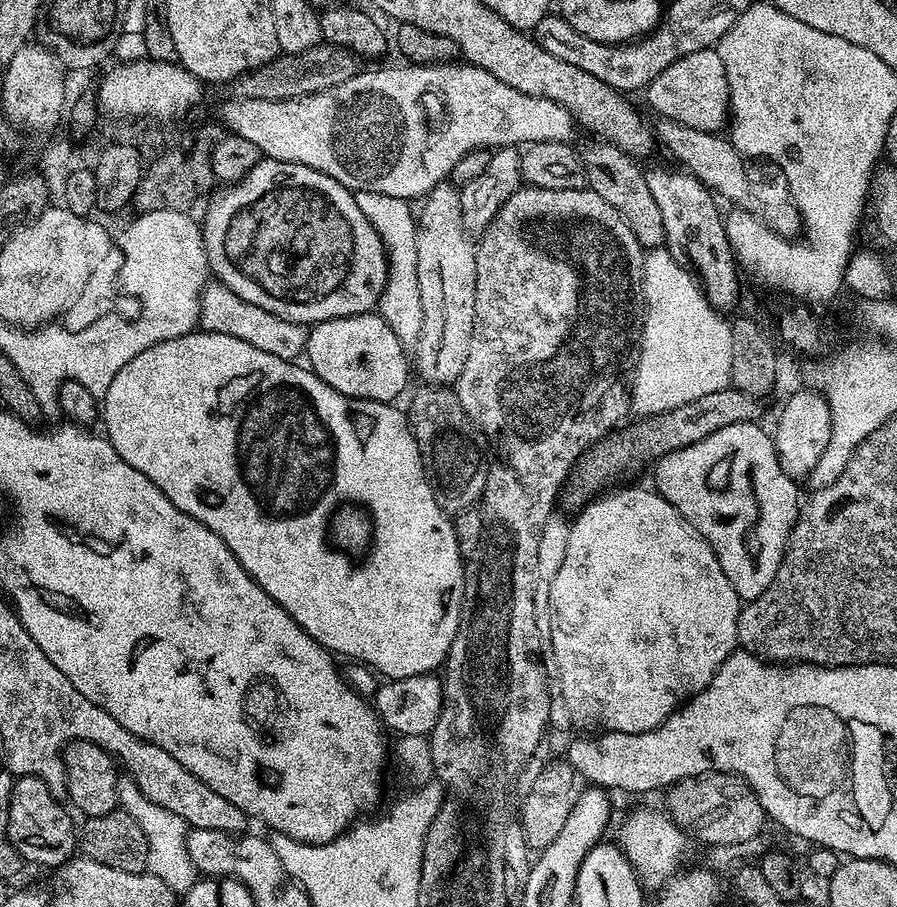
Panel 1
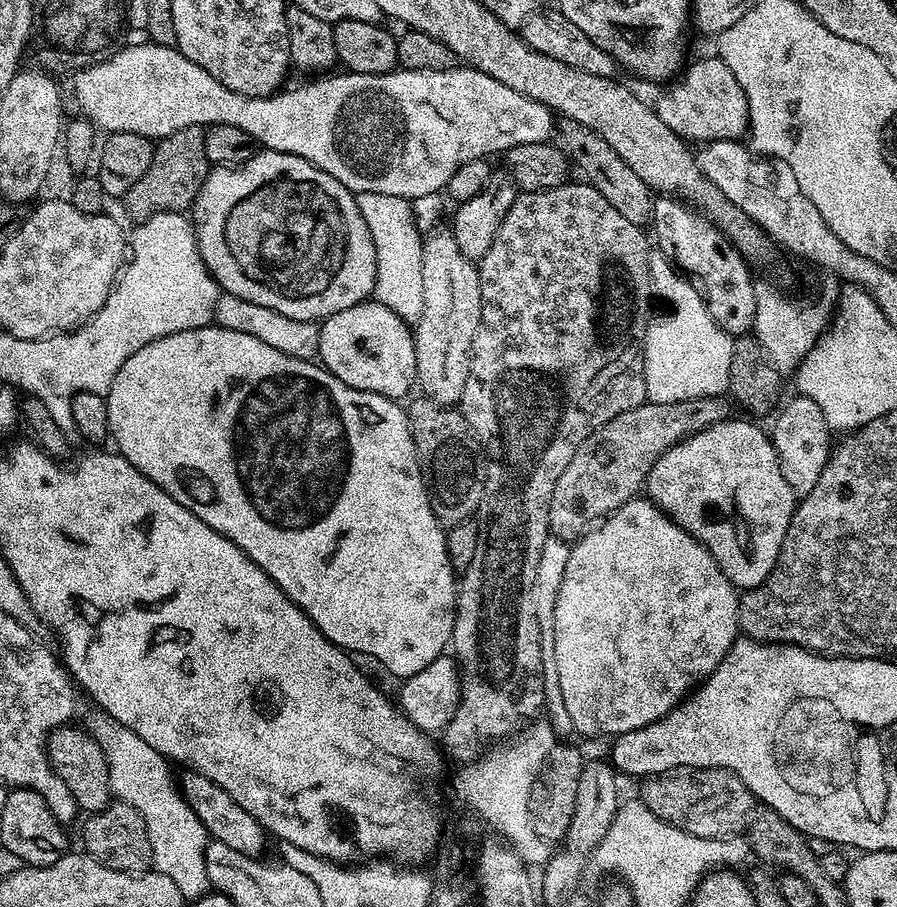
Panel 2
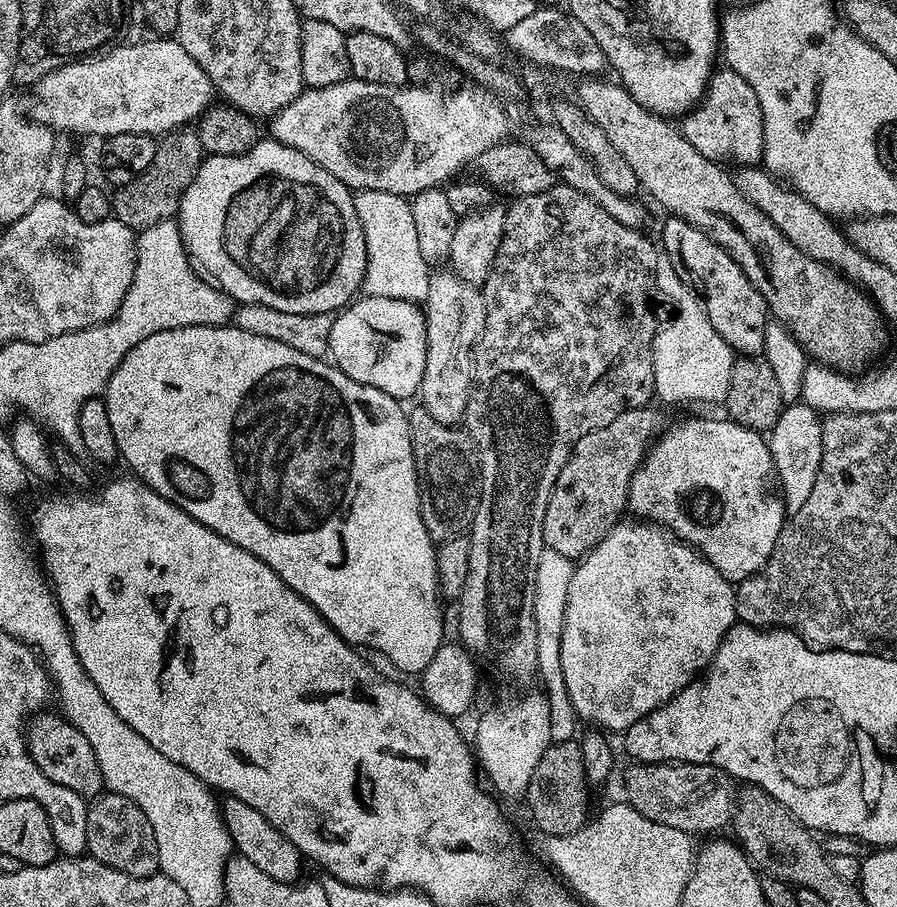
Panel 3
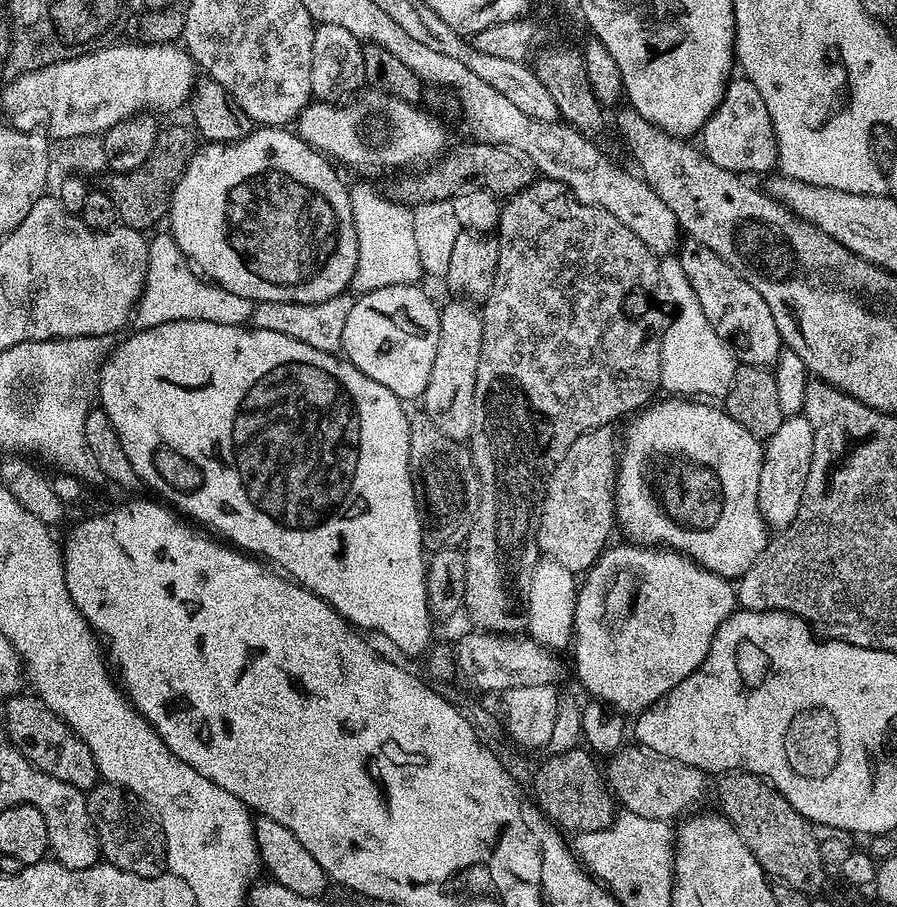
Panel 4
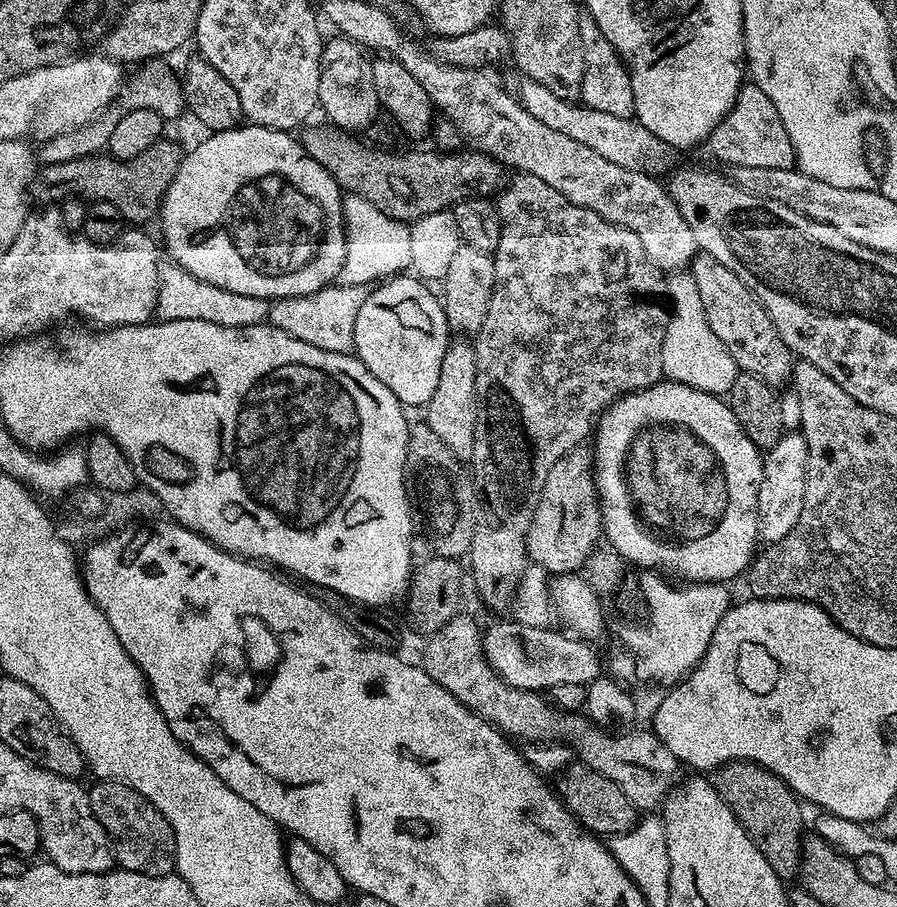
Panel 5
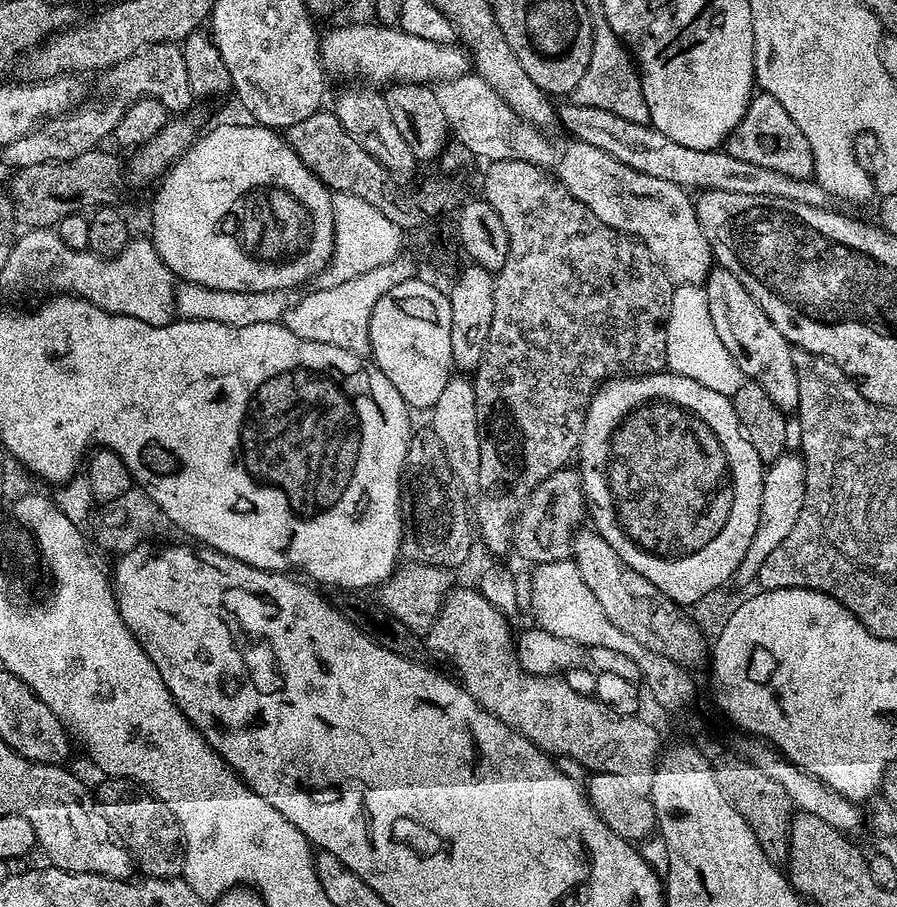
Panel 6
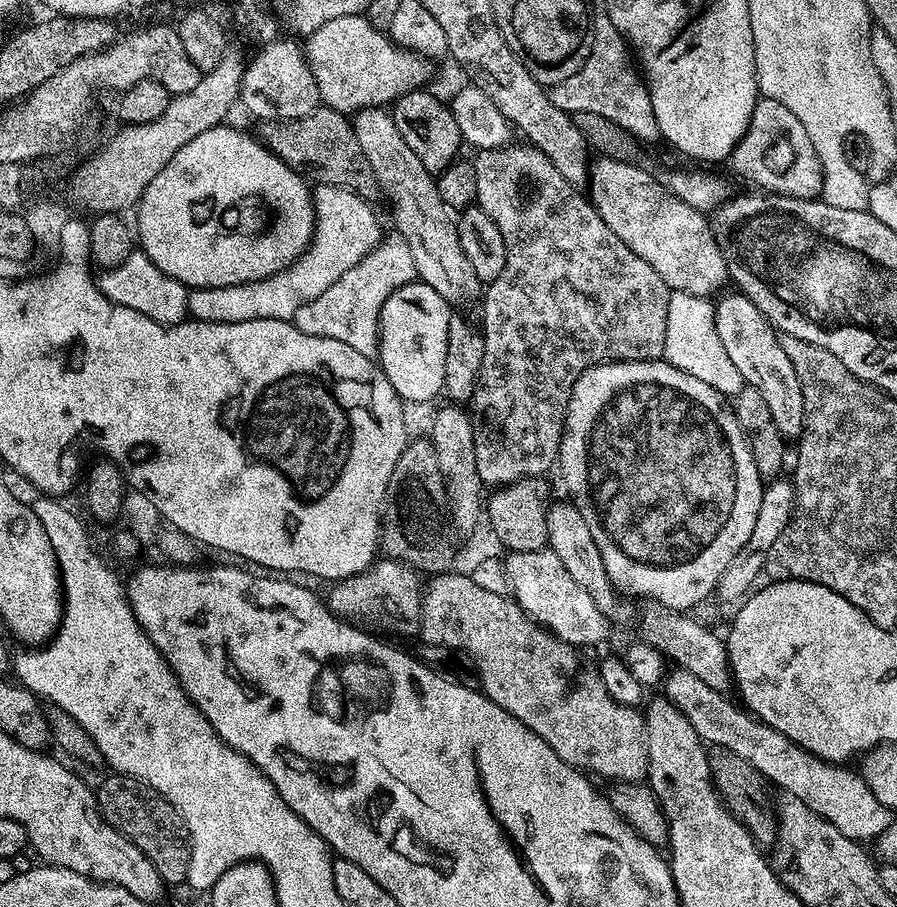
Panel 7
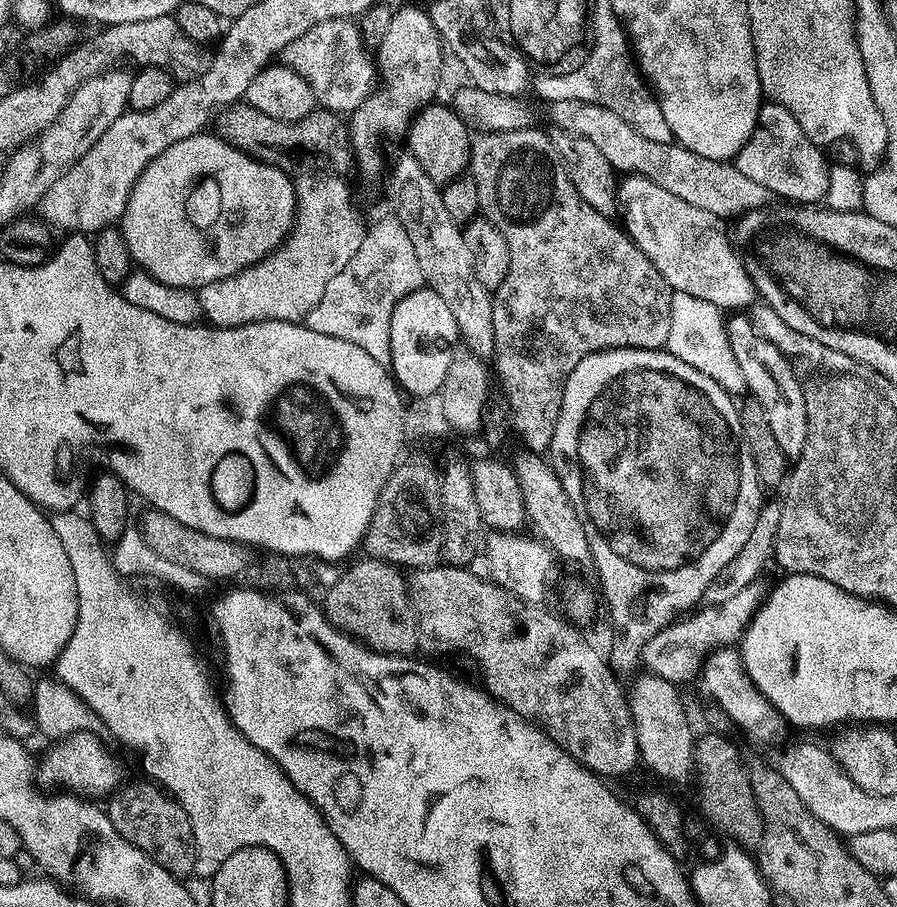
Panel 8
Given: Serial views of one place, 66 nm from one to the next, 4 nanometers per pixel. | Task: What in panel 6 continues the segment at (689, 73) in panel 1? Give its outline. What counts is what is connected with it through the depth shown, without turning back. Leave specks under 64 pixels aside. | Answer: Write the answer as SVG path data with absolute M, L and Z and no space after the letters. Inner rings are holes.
M765 92L753 95L746 114L742 114L742 120L728 136L726 150L734 158L742 158L742 162L754 162L754 166L764 166L790 178L806 180L813 175L810 144L790 114L782 110L782 102Z

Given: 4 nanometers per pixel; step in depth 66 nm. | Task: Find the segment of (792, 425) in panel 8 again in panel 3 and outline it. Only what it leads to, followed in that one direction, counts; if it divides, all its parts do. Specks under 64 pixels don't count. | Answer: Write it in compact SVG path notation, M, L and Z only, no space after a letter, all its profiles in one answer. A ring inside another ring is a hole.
M669 215L667 219L660 228L660 240L664 243L663 255L667 256L671 264L679 265L682 269L687 283L703 303L704 313L710 318L710 326L718 330L733 353L759 357L764 350L764 331L770 323L768 304L763 294L752 285L750 278L746 278L742 266L738 266L738 262L734 262L734 258L730 258L722 246L718 246L718 242L681 216Z

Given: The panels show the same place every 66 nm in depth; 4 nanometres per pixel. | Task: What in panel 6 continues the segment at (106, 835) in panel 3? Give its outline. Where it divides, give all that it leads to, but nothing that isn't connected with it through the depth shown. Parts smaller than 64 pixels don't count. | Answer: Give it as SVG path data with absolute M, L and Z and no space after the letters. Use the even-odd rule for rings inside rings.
M106 778L94 790L94 799L106 818L112 835L132 856L145 877L171 880L179 877L184 870L184 841L180 824L168 805L143 789L133 780Z

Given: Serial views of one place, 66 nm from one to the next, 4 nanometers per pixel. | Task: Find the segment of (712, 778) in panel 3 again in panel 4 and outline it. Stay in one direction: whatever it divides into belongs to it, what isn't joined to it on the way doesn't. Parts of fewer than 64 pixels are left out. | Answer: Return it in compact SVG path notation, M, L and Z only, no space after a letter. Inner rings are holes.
M625 746L612 755L607 764L606 780L615 799L622 805L623 811L642 818L679 821L685 814L691 813L697 807L695 804L708 792L709 777L702 770L643 746Z

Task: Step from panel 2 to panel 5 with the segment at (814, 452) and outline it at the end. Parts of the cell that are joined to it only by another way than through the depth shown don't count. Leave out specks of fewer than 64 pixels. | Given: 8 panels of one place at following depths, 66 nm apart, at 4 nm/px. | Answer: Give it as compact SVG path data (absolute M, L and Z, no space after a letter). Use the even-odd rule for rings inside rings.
M789 431L773 448L763 453L756 503L756 535L761 545L776 544L794 530L806 498L807 469L806 438L799 431Z

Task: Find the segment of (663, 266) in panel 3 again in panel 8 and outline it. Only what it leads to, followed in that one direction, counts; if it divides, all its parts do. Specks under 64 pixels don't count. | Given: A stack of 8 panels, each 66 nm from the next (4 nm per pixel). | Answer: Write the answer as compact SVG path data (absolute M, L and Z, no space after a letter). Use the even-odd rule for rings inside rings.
M673 291L666 351L682 358L686 366L694 366L694 370L706 374L706 378L714 378L714 382L718 382L718 386L722 386L729 396L740 398L748 392L746 378L742 378L742 370L734 359L734 350L730 350L725 313L717 305L694 298L691 294Z

